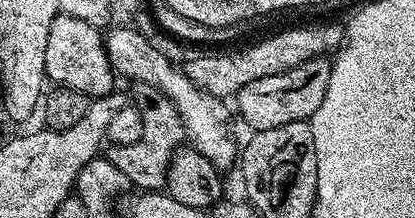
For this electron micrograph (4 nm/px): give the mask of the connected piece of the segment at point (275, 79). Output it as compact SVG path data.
M314 56L301 66L293 66L293 70L285 70L281 74L273 74L269 78L257 78L257 82L249 82L237 97L239 112L251 130L273 130L273 126L285 126L285 122L298 120L310 121L313 113L319 110L321 101L325 99L325 90L329 90L332 61L325 56Z

